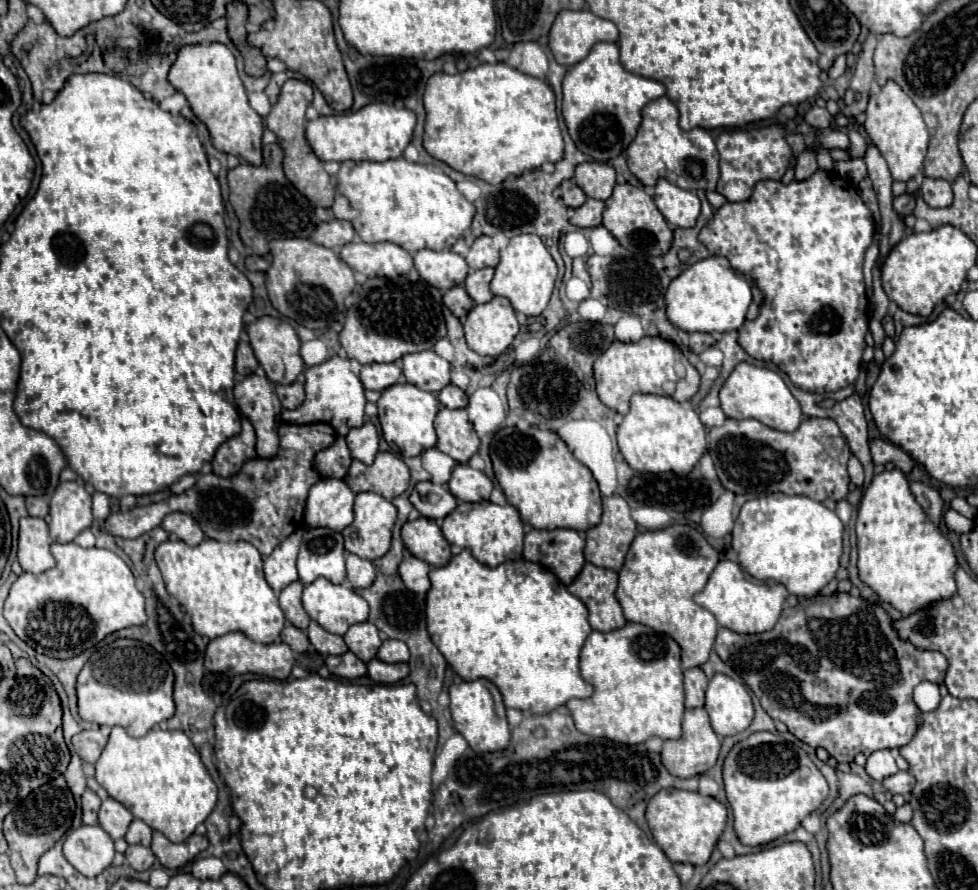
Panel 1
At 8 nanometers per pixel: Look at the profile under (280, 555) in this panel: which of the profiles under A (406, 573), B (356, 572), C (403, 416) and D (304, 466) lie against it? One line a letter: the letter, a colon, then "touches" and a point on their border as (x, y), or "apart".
A: apart
B: apart
C: apart
D: touches (283, 539)

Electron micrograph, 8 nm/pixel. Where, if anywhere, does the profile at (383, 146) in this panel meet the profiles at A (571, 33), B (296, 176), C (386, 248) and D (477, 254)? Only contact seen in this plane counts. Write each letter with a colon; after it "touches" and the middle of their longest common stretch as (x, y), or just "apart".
A: apart
B: touches (311, 147)
C: apart
D: apart

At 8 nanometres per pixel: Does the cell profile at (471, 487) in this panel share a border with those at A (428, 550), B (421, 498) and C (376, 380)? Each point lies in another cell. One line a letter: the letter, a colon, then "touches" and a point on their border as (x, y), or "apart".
A: apart
B: touches (451, 492)
C: apart

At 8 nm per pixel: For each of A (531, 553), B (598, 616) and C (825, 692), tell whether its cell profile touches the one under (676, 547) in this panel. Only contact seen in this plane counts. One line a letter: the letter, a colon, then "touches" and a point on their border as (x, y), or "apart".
A: apart
B: touches (617, 599)
C: touches (715, 638)

